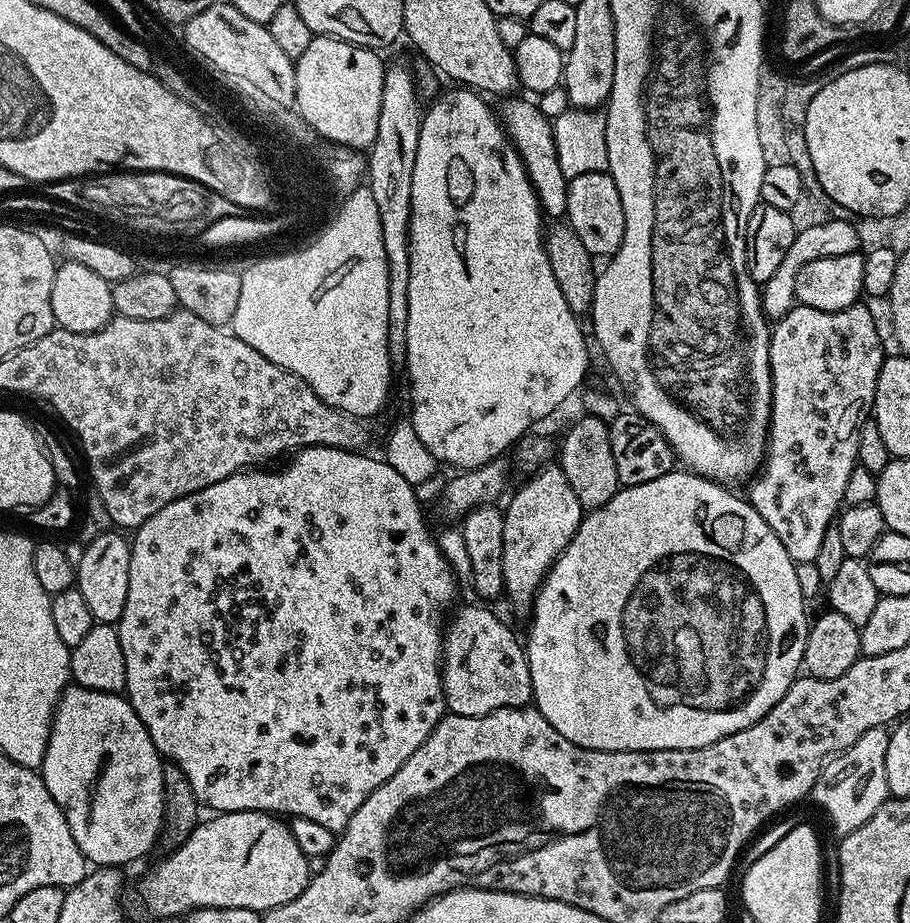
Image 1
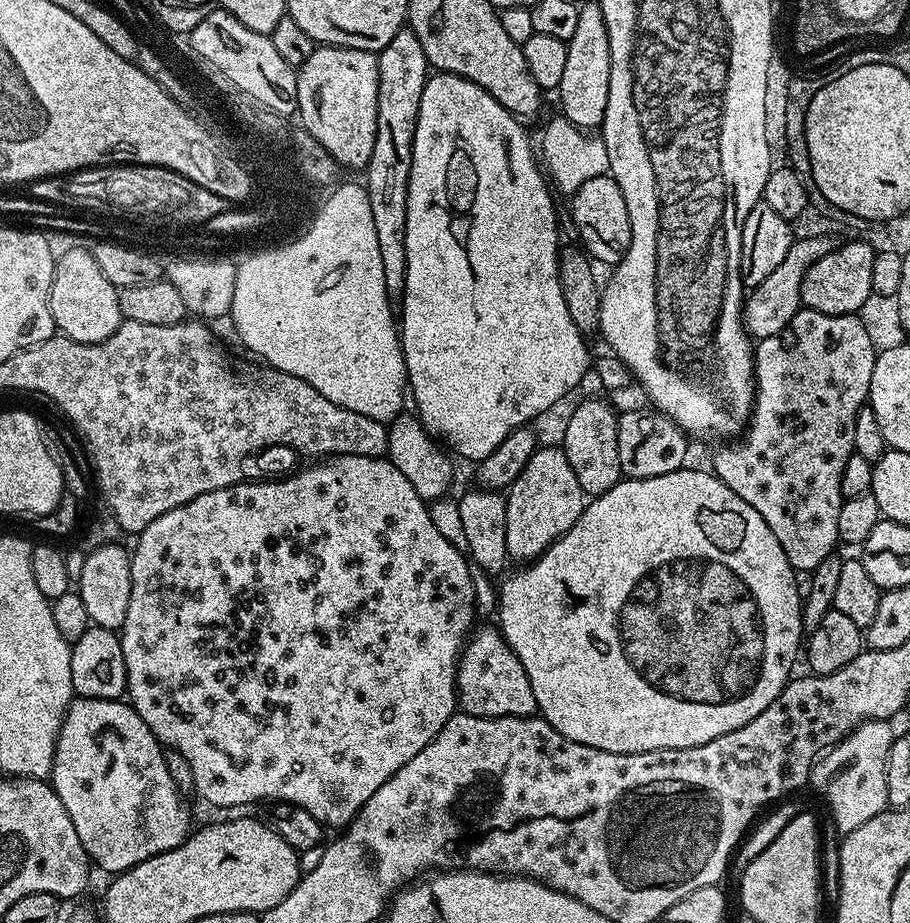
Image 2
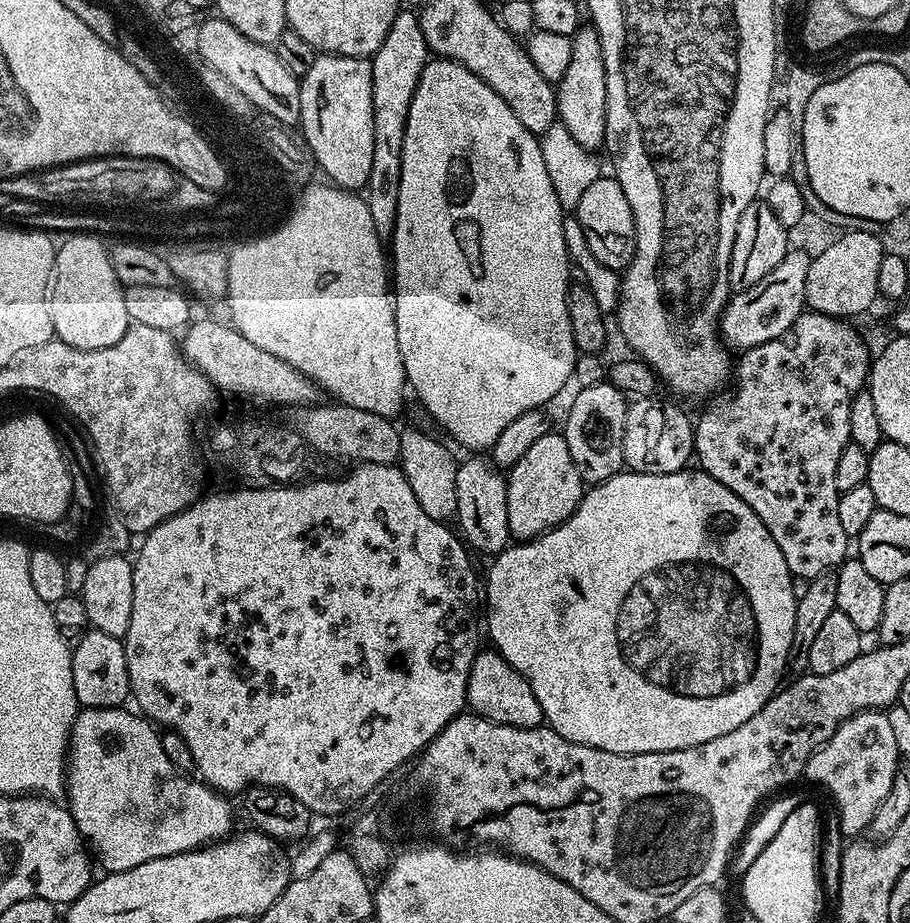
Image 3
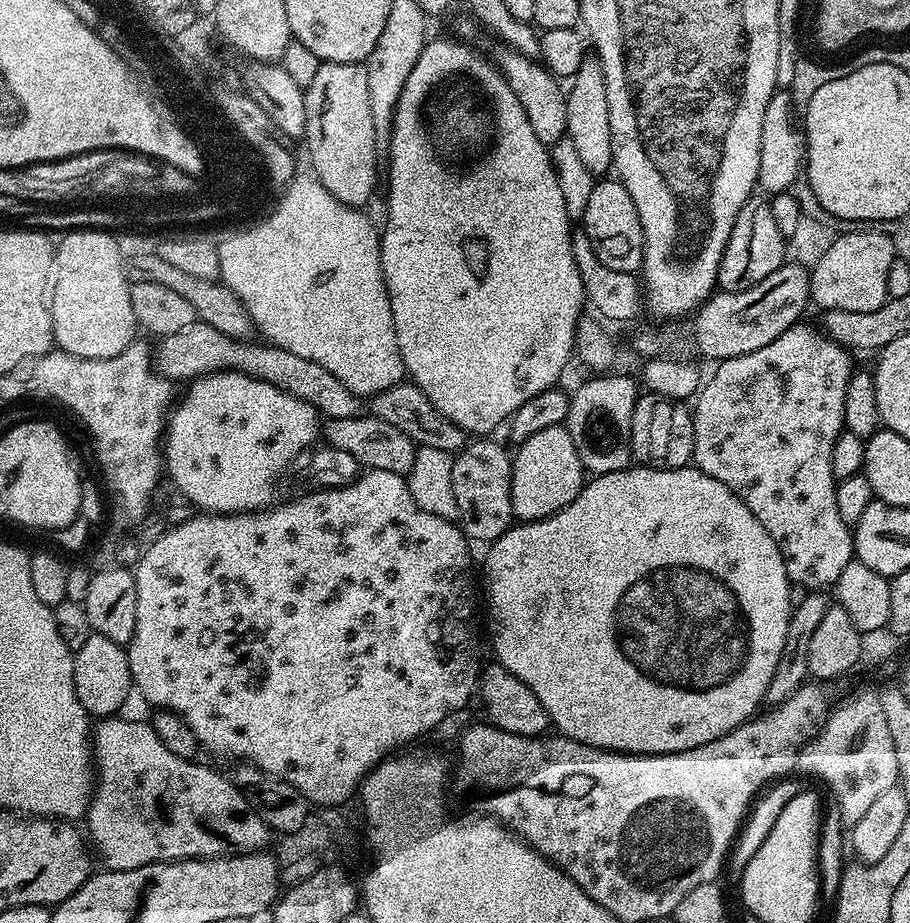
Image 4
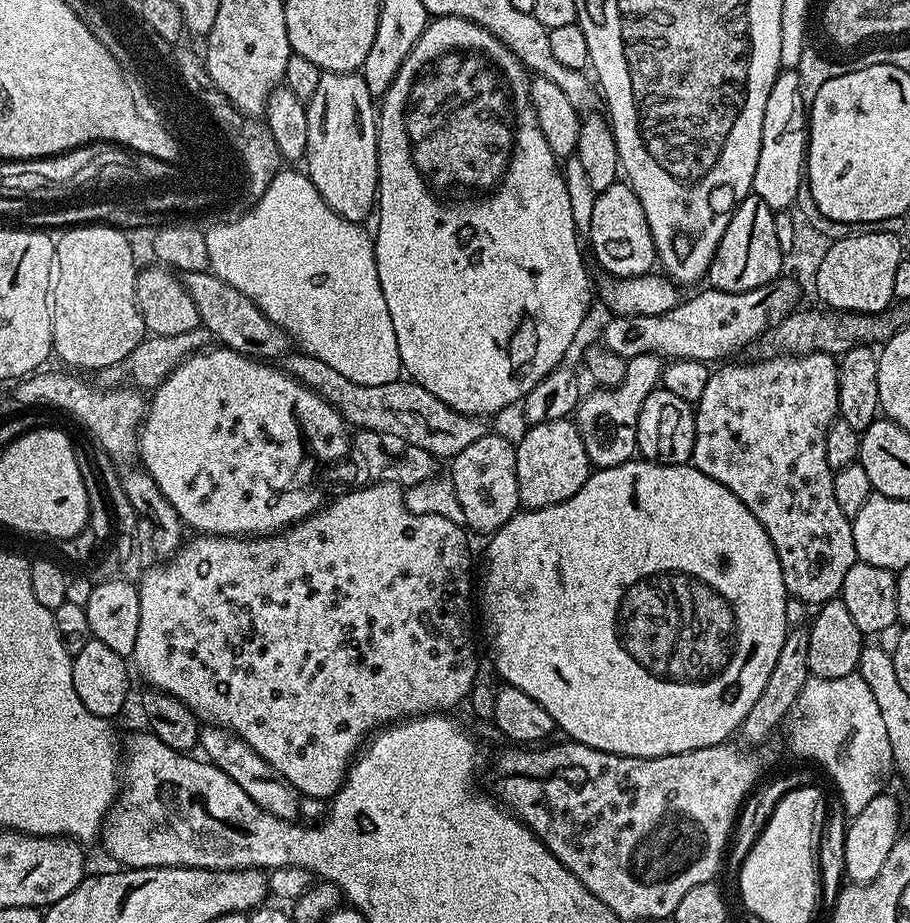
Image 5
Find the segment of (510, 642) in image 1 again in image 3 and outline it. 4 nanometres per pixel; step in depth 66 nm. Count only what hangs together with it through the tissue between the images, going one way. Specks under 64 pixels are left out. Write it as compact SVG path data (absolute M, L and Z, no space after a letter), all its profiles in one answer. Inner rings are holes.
M495 650L476 653L474 666L470 668L466 704L475 715L506 726L538 728L545 723L544 711L538 706L538 698L534 698L534 690L530 690L530 682L526 682L526 678L522 678L522 674L518 674L518 670Z

